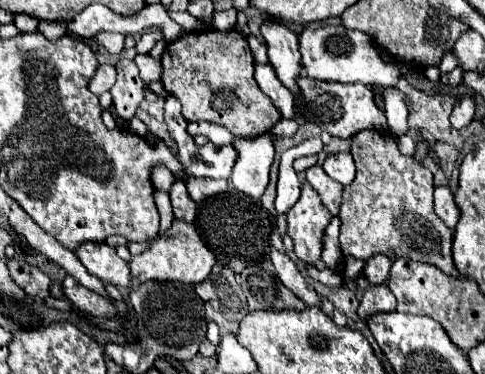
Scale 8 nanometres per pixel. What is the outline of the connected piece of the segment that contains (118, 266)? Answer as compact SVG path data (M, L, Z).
M83 243L75 253L87 267L87 271L103 283L111 283L117 287L131 285L129 263L115 253L115 247L109 247L105 243Z

